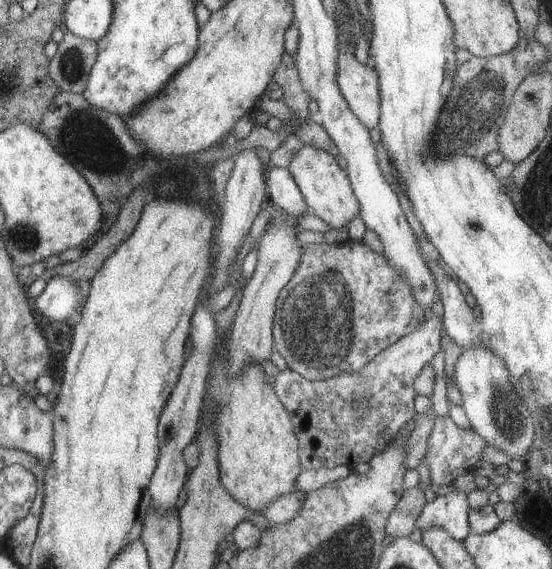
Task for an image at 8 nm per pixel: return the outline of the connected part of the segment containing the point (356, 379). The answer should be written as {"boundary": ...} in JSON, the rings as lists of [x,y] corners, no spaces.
{"boundary":[[[432,311],[428,312],[410,334],[402,336],[400,340],[384,348],[368,360],[357,372],[338,372],[336,376],[320,381],[311,381],[302,378],[297,372],[288,368],[278,372],[274,378],[273,388],[282,406],[288,413],[292,430],[298,442],[298,462],[302,470],[316,470],[348,465],[353,468],[358,462],[368,463],[378,452],[388,448],[392,436],[415,417],[413,405],[414,378],[418,376],[422,366],[440,350],[440,334],[442,334],[442,318],[438,318]]]}

